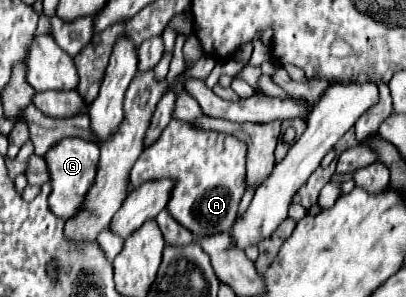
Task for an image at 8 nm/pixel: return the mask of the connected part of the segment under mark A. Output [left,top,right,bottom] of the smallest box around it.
[130,119,247,237]

